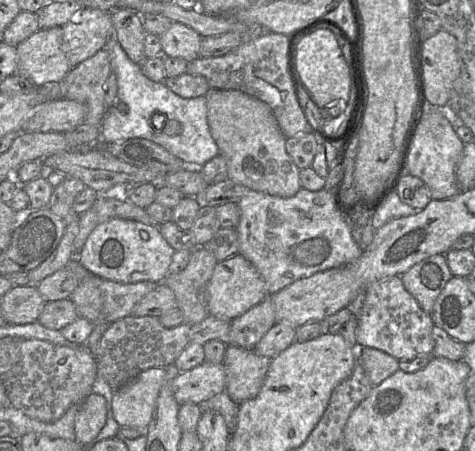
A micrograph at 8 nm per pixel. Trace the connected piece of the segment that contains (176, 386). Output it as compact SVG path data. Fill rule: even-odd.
M204 361L189 371L181 372L174 377L172 389L179 405L200 404L226 390L223 364Z

